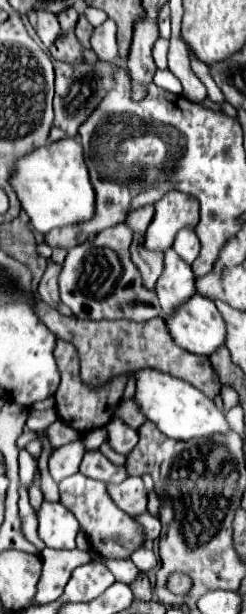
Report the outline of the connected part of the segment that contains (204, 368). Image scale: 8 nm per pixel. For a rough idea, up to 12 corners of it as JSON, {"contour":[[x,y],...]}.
{"contour":[[37,301],[49,331],[75,345],[81,379],[103,385],[169,371],[209,399],[209,357],[177,347],[161,317],[81,321]]}

